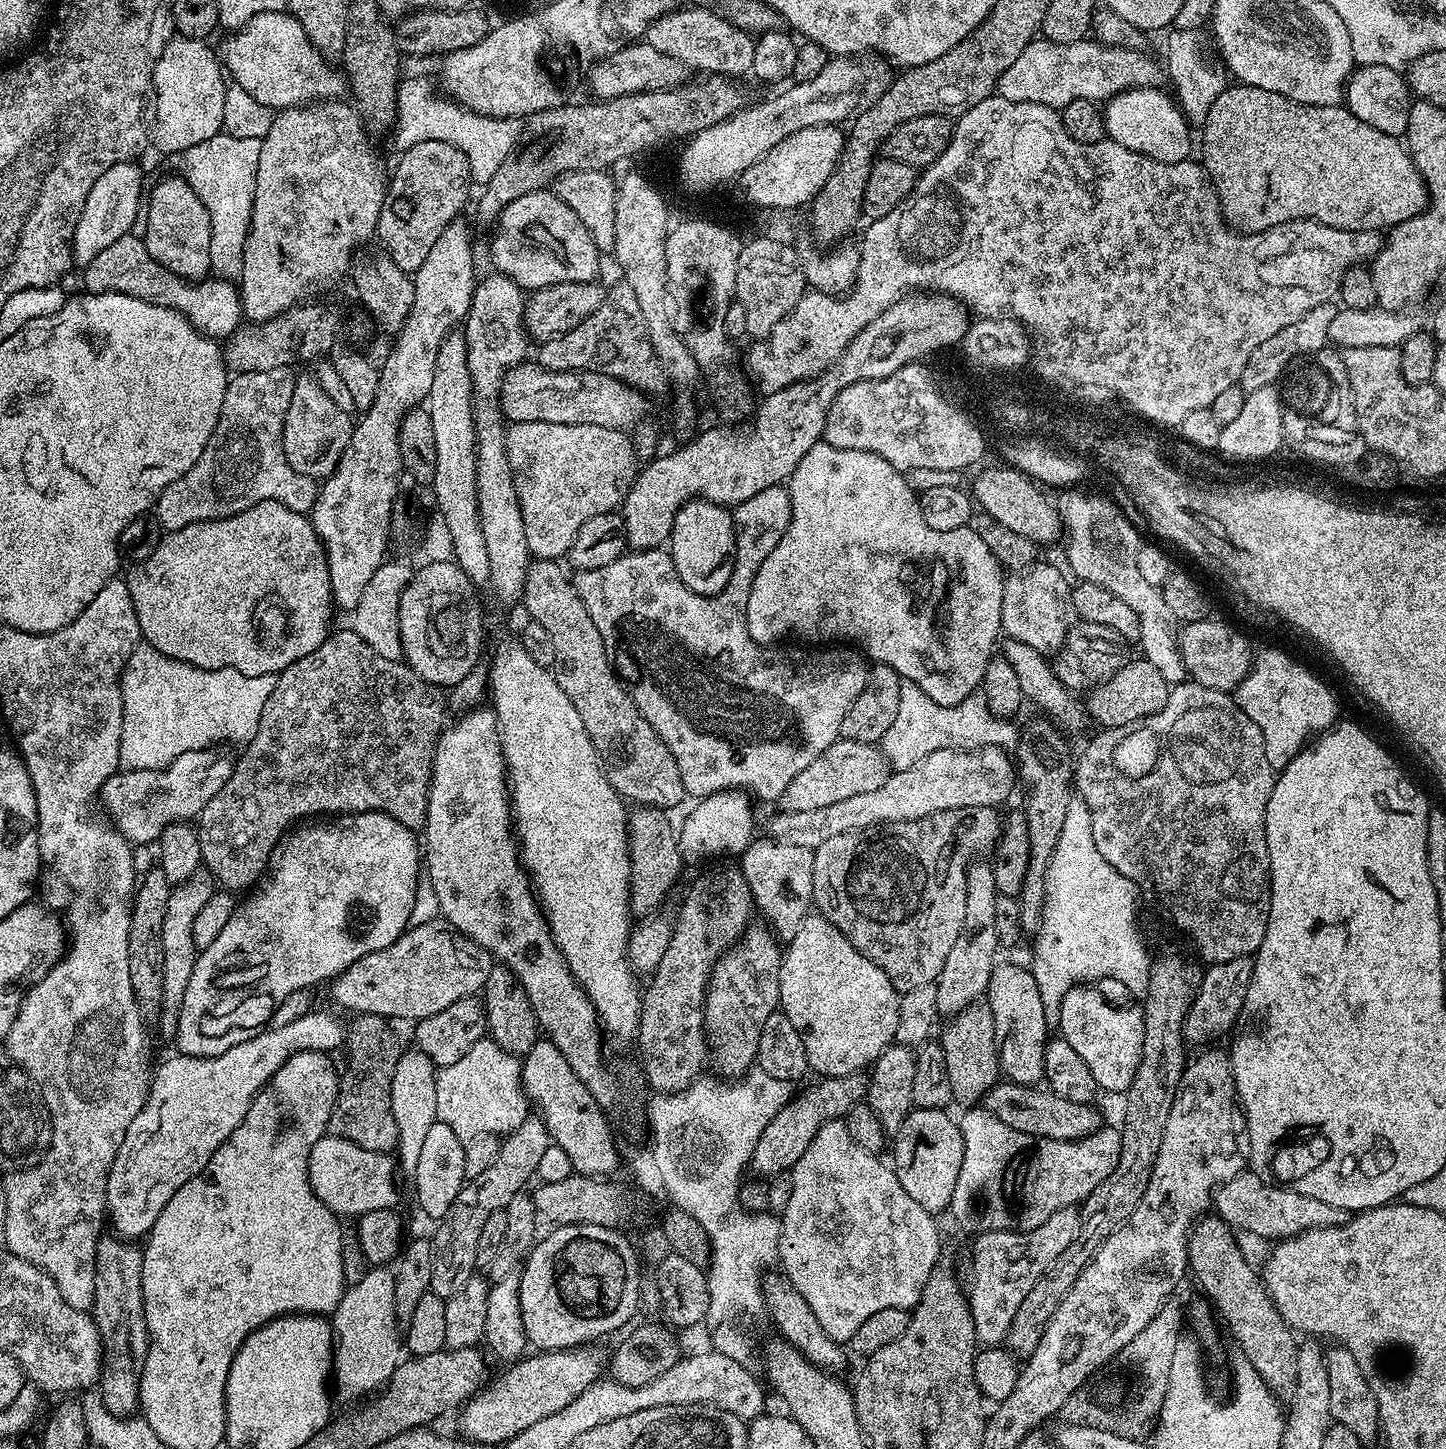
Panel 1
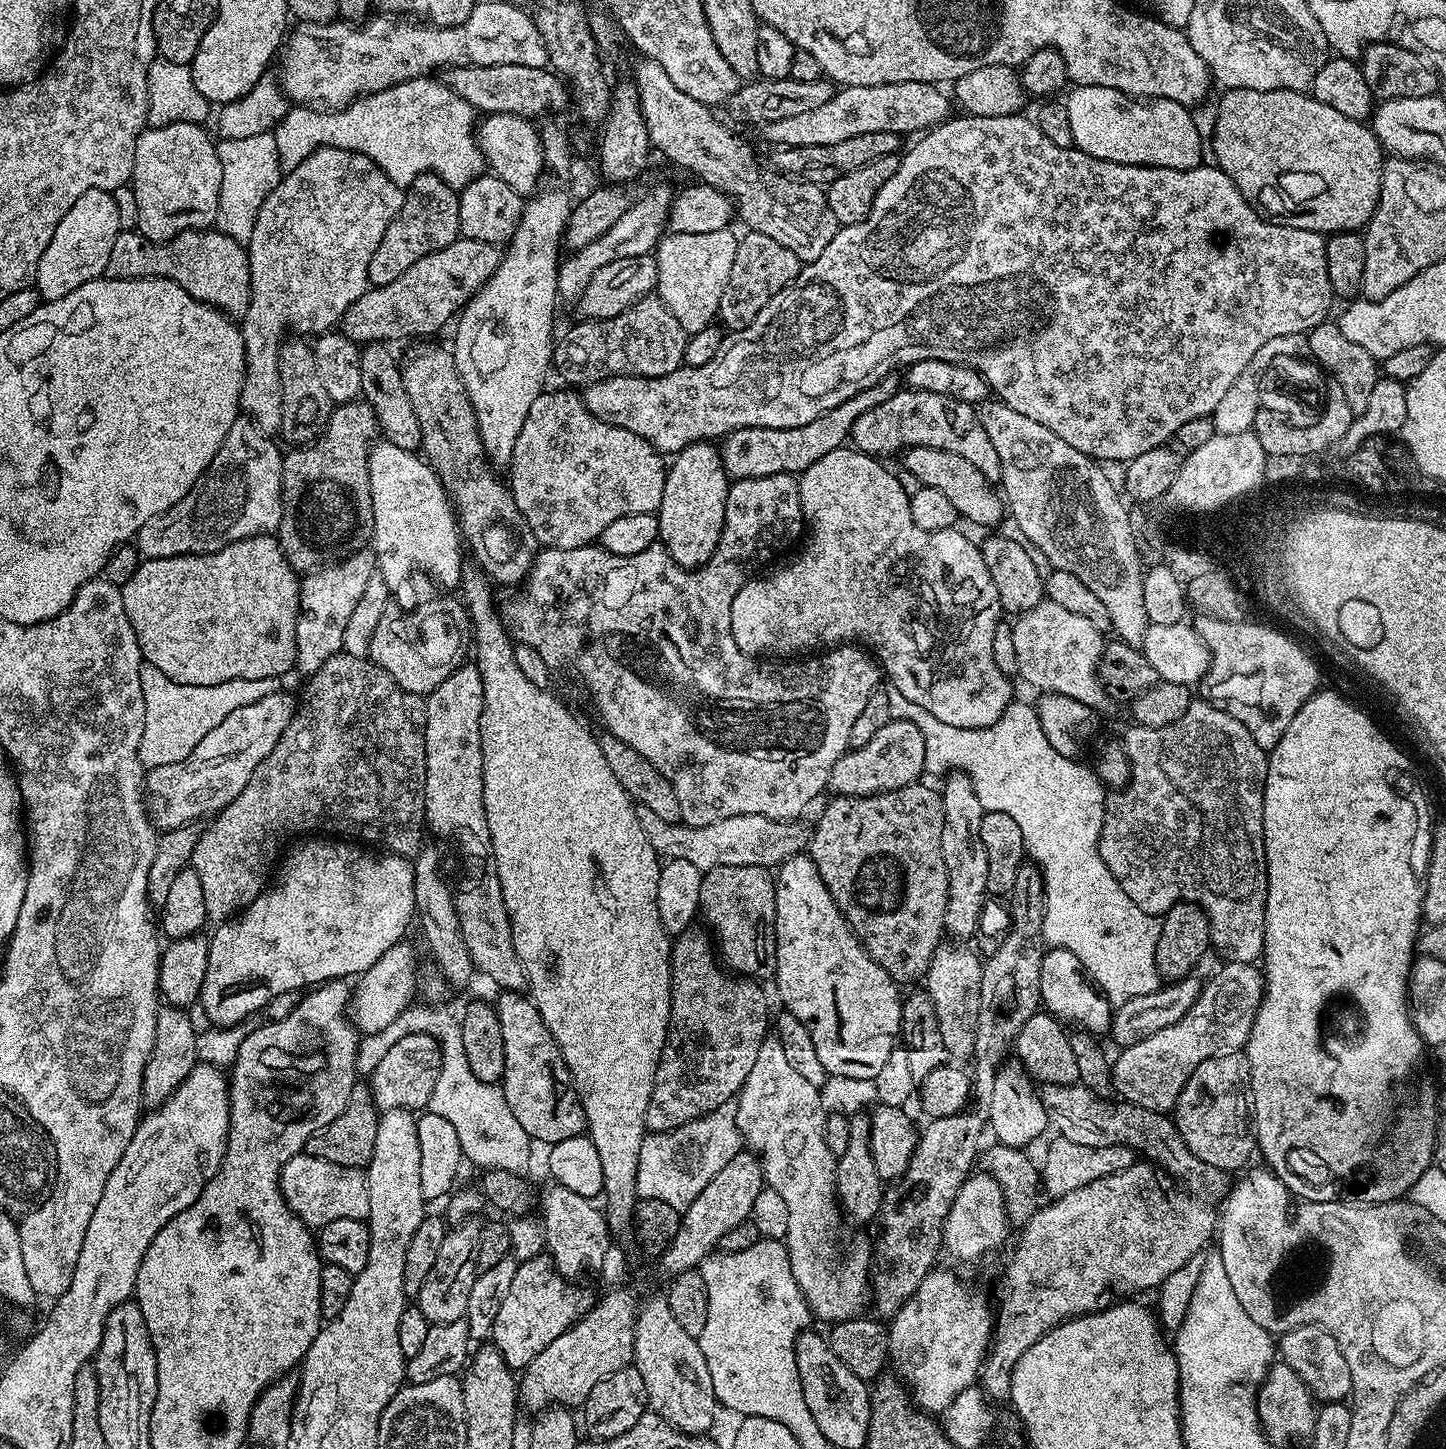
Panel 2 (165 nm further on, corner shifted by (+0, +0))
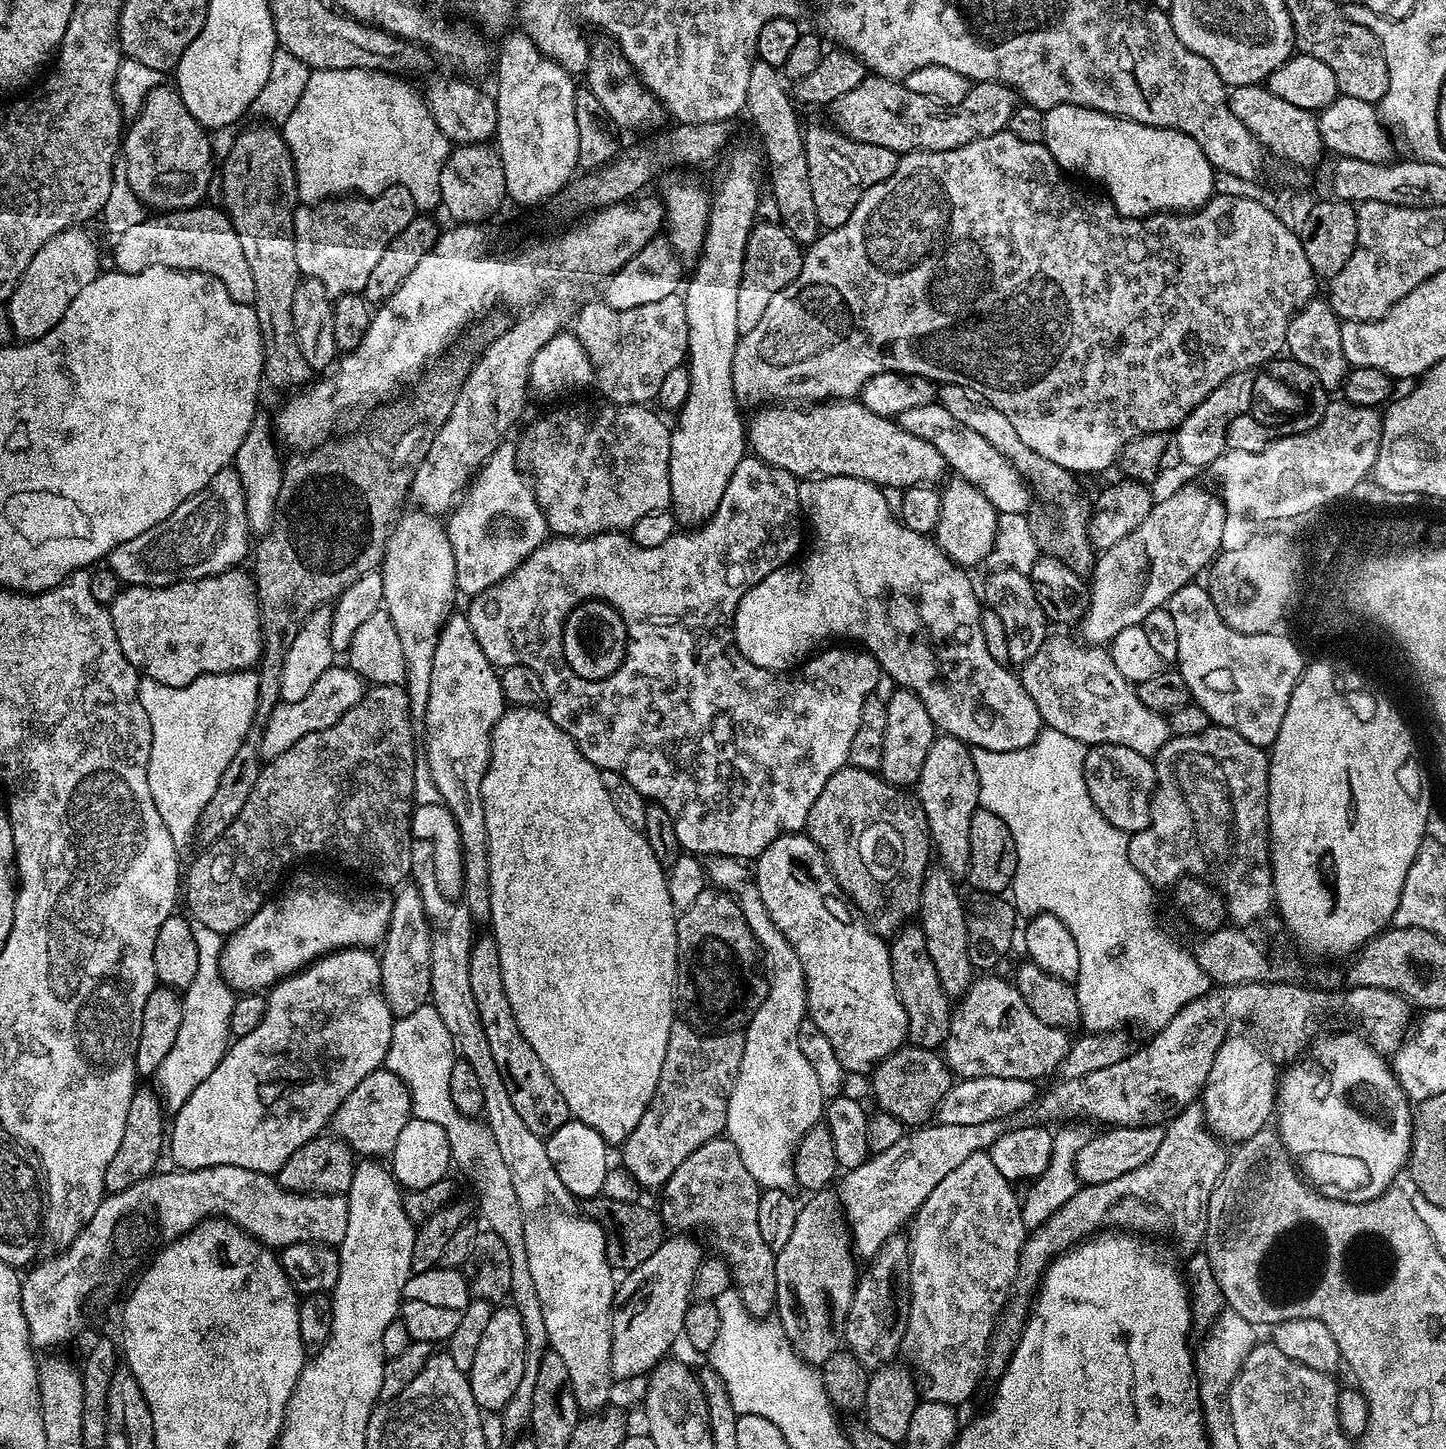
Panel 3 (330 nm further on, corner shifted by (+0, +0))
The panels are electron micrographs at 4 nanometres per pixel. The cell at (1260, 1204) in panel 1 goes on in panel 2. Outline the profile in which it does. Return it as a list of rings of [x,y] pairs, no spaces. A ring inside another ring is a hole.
[[[1079,1082],[1075,1084],[1045,1084],[1039,1089],[1039,1094],[1042,1106],[1048,1111],[1055,1127],[1056,1124],[1060,1127],[1059,1135],[1063,1139],[1078,1142],[1078,1146],[1133,1149],[1141,1157],[1147,1158],[1153,1165],[1163,1169],[1173,1181],[1181,1180],[1181,1182],[1176,1182],[1205,1202],[1213,1202],[1212,1200],[1220,1202],[1229,1195],[1229,1173],[1215,1164],[1202,1162],[1200,1156],[1194,1155],[1186,1146],[1180,1131],[1175,1128],[1171,1115],[1146,1110],[1137,1104],[1105,1098],[1097,1092],[1085,1088]]]

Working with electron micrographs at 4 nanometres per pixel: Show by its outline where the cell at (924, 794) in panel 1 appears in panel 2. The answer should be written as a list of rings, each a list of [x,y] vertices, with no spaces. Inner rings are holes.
[[[636,804],[636,813],[646,840],[658,856],[666,860],[687,860],[703,872],[714,866],[762,866],[770,870],[791,857],[801,855],[810,839],[809,829],[804,828],[798,820],[774,820],[762,815],[746,814],[710,823],[709,826],[694,827],[683,821],[663,821],[658,814],[641,804]]]

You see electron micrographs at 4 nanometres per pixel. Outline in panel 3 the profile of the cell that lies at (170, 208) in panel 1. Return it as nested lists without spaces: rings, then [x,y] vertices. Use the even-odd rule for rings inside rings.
[[[164,83],[148,93],[141,112],[127,125],[122,136],[122,166],[126,170],[130,190],[134,190],[141,204],[149,209],[156,208],[152,210],[175,212],[177,208],[195,208],[203,201],[200,199],[207,194],[208,187],[214,184],[212,144],[208,136],[209,133],[196,121],[194,114],[186,110],[175,87]]]

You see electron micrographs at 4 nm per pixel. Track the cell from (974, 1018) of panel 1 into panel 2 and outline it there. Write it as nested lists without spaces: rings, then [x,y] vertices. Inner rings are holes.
[[[942,942],[937,946],[926,973],[926,981],[928,980],[926,991],[934,1002],[934,1014],[938,1014],[942,1042],[946,1042],[949,1057],[956,1062],[964,1062],[971,1057],[978,1026],[984,966],[981,957],[975,951],[973,952],[960,942]]]

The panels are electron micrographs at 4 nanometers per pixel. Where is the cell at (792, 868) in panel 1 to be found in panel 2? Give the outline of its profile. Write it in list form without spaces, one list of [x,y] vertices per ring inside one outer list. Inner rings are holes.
[[[714,866],[705,871],[701,878],[699,911],[709,924],[707,927],[723,963],[733,973],[757,982],[771,981],[775,977],[776,881],[769,869],[762,866]]]

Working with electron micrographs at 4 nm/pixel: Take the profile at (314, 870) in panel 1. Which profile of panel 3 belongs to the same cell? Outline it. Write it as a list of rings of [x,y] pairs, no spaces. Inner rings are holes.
[[[324,876],[313,884],[304,880],[297,888],[269,899],[224,941],[220,973],[228,987],[240,994],[268,990],[329,952],[379,945],[388,935],[394,896],[387,887],[371,887],[335,888],[331,878]]]

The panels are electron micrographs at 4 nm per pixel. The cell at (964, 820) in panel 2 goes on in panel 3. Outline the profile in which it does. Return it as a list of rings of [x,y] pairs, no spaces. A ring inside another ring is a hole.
[[[937,735],[926,754],[926,762],[922,765],[922,774],[914,785],[914,792],[928,819],[928,834],[932,837],[935,859],[944,863],[941,864],[943,871],[951,872],[956,878],[963,877],[970,862],[970,818],[980,807],[980,783],[978,770],[974,770],[972,748],[953,736]]]

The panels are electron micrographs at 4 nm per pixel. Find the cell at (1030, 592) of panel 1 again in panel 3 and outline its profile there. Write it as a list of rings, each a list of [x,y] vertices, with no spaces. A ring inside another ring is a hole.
[[[1049,635],[1038,654],[1019,669],[1020,681],[1026,694],[1034,698],[1041,721],[1085,746],[1130,746],[1130,750],[1138,750],[1138,754],[1155,757],[1170,738],[1169,721],[1140,701],[1135,687],[1120,673],[1118,666],[1114,666],[1107,647],[1077,640]]]

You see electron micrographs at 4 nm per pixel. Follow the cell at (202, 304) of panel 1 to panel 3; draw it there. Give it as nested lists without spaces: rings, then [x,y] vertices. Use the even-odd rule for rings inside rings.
[[[204,207],[177,208],[175,212],[156,214],[153,220],[145,218],[138,226],[130,226],[130,230],[119,233],[112,252],[115,271],[138,274],[147,268],[175,268],[180,274],[213,276],[234,302],[251,306],[254,274],[250,274],[250,262],[246,262],[240,235],[219,207]]]

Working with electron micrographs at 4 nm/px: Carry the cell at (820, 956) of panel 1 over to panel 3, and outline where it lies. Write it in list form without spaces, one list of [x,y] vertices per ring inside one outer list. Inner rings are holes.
[[[807,834],[779,836],[770,842],[762,855],[755,857],[755,864],[754,879],[758,894],[762,894],[762,903],[774,926],[778,926],[790,942],[794,954],[798,954],[798,962],[802,962],[804,989],[808,995],[807,1019],[812,1020],[822,1034],[826,1034],[845,1073],[871,1073],[890,1053],[905,1047],[908,1038],[906,1010],[898,998],[890,970],[889,945],[854,911],[832,875],[832,867],[824,851]]]

